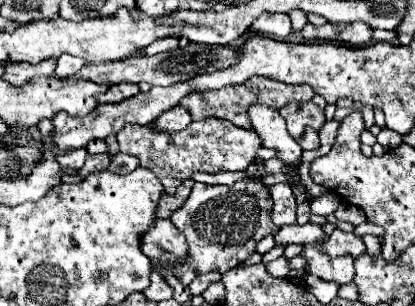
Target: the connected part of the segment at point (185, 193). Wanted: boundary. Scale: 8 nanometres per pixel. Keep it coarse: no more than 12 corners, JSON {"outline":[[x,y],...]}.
{"outline":[[184,180],[174,196],[162,194],[156,216],[170,218],[190,196],[192,180]]}

